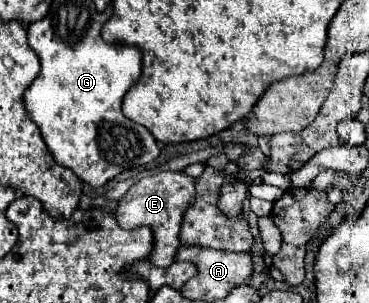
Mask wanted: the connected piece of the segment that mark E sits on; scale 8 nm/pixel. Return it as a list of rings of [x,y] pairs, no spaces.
[[[175,171],[157,173],[157,175],[145,177],[139,183],[135,183],[119,199],[115,219],[121,229],[135,229],[135,225],[147,225],[153,231],[153,251],[151,251],[149,259],[153,265],[167,267],[173,263],[175,251],[181,245],[179,227],[181,227],[181,219],[187,209],[187,203],[193,199],[193,195],[195,195],[193,179],[187,177],[185,173],[175,173]]]

